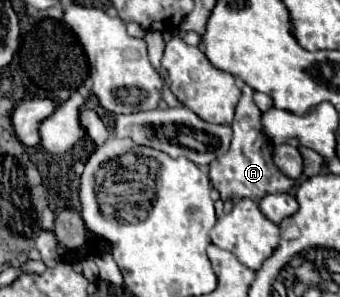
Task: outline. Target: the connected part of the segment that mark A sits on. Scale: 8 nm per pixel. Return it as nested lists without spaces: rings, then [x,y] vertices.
[[[241,85],[241,99],[235,109],[235,119],[231,123],[231,129],[233,129],[233,141],[229,151],[209,165],[209,179],[213,187],[219,191],[223,201],[233,199],[233,203],[237,203],[239,199],[249,197],[257,203],[259,199],[263,199],[263,195],[287,193],[297,185],[295,179],[283,175],[273,163],[273,145],[263,133],[261,111],[253,103],[253,89],[249,85]]]

